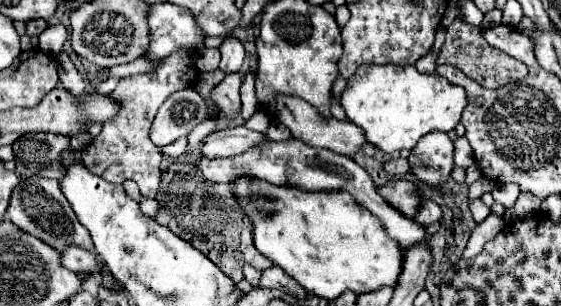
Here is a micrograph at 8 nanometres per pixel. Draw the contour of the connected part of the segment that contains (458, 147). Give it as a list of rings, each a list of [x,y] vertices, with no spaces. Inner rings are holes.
[[[465,137],[455,139],[455,165],[467,169],[473,165],[473,149]]]

